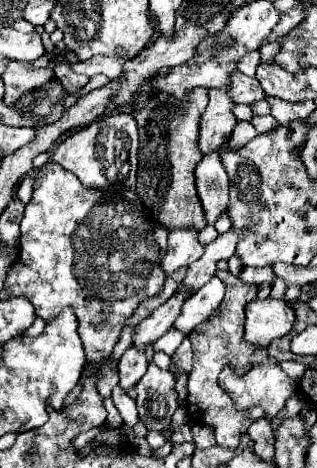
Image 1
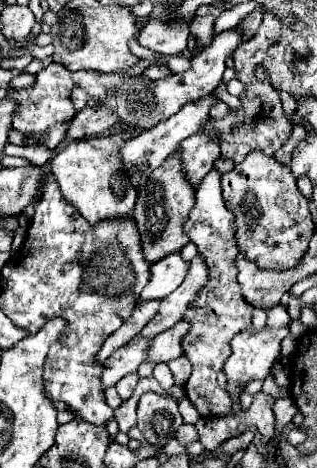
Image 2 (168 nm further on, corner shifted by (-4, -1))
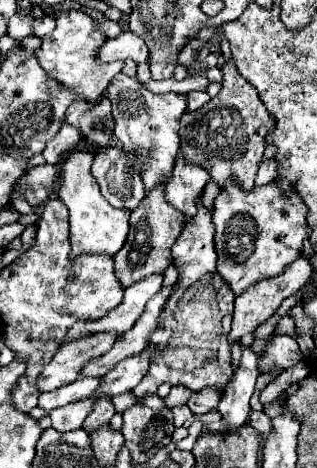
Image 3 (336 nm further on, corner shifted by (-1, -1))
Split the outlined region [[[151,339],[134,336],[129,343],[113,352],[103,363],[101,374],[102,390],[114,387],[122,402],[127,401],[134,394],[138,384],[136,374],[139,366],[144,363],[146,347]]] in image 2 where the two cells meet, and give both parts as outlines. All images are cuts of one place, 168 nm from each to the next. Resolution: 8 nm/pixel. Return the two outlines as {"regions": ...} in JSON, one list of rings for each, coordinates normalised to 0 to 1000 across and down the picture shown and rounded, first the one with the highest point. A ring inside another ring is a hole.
{"regions":[[[[423,718],[407,733],[356,752],[325,776],[319,799],[322,833],[363,827],[382,808],[404,799],[429,797],[438,782],[454,776],[461,741],[470,741],[476,724]]],[[[429,797],[404,799],[404,803],[382,808],[382,814],[363,821],[366,842],[372,842],[385,859],[401,857],[423,842],[432,821],[435,803]]]]}

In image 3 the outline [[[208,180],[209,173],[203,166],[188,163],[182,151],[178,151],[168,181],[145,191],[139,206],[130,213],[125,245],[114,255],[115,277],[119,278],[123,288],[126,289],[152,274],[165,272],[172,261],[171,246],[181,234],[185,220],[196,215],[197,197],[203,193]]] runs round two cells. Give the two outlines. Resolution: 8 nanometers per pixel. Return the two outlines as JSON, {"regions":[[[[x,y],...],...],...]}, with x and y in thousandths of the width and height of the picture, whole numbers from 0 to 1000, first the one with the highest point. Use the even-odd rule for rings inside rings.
{"regions":[[[[562,323],[543,370],[521,389],[524,429],[577,453],[580,470],[609,466],[621,455],[621,421],[640,412],[656,385],[659,370],[640,355],[593,348],[574,323]]],[[[521,391],[457,408],[438,440],[410,455],[394,524],[360,545],[363,592],[375,594],[379,609],[397,618],[479,585],[517,583],[543,558],[539,526],[571,500],[580,479],[577,453],[524,429]]]]}

